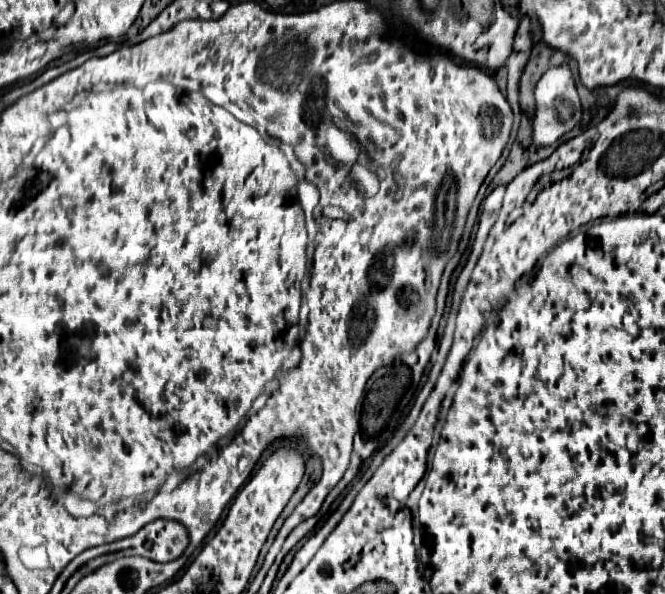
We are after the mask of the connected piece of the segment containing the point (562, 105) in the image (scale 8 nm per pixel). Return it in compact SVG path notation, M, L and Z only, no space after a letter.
M566 64L558 66L558 68L548 68L548 72L536 84L534 100L536 100L536 114L534 114L530 136L532 136L532 144L536 148L552 146L566 132L570 132L582 118L582 106L580 106L580 98L576 92L576 84L574 84L572 72Z

